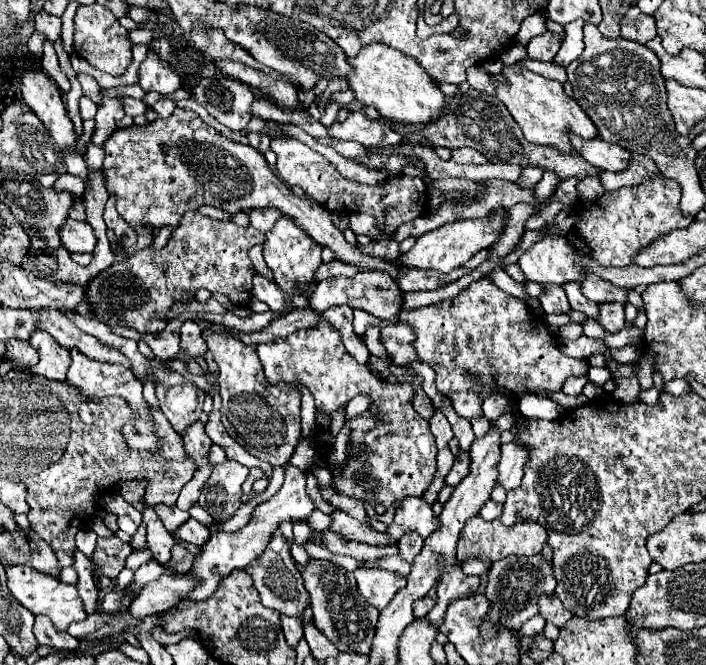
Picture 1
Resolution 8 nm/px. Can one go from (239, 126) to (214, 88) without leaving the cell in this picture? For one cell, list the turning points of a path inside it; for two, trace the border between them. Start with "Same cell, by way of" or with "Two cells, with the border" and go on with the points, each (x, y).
Same cell, by way of (221, 117)

